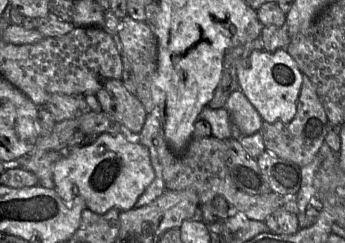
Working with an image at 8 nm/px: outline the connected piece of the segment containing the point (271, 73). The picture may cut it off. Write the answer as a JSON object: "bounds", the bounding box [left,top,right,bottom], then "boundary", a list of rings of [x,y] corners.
{"bounds":[237,50,302,124],"boundary":[[[286,50],[253,51],[238,64],[237,77],[239,90],[255,107],[263,121],[272,124],[288,123],[294,118],[302,86],[302,72]]]}

